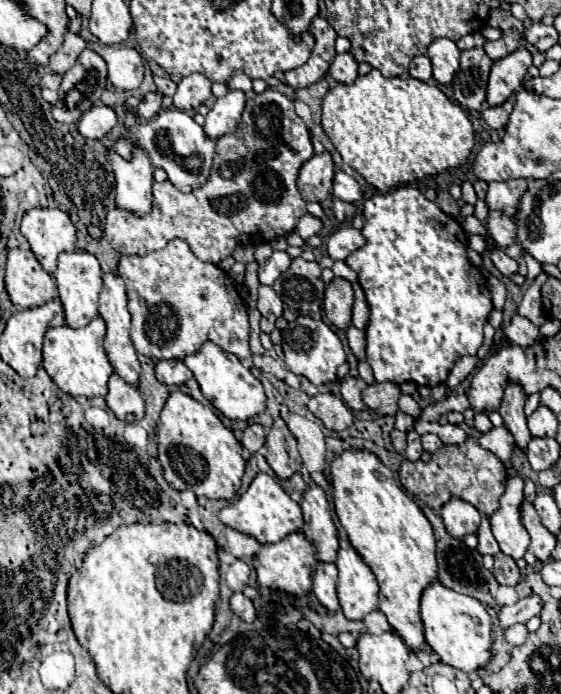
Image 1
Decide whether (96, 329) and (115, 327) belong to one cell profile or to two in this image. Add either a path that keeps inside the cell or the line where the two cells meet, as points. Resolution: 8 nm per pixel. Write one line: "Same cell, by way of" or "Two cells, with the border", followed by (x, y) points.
Two cells, with the border (99, 316), (106, 323), (106, 336), (104, 337), (103, 346), (108, 356), (108, 361), (112, 365), (113, 372)

